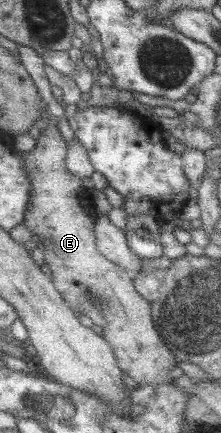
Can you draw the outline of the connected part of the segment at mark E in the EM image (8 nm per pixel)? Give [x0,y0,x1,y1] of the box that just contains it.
[22,122,180,385]

